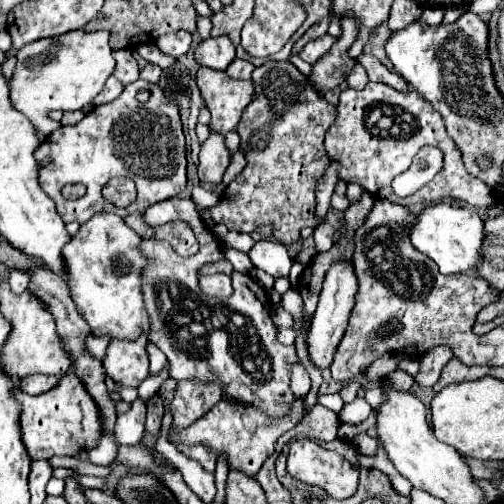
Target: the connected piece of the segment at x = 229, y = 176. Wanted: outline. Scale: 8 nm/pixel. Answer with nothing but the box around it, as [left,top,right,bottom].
[224,151,246,185]

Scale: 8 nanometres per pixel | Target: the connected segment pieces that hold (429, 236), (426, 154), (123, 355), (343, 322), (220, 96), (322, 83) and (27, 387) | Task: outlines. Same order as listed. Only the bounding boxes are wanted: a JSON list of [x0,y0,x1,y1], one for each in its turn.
[[410,203,484,273],[392,147,444,197],[104,337,148,387],[306,261,358,371],[196,67,254,135],[310,17,360,93],[20,375,58,395]]

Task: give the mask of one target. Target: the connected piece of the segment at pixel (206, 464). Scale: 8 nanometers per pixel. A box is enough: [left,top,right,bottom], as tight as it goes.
[176,445,216,473]

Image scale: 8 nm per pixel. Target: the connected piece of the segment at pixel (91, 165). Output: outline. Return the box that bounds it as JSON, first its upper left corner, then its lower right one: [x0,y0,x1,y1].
[36,79,186,223]

